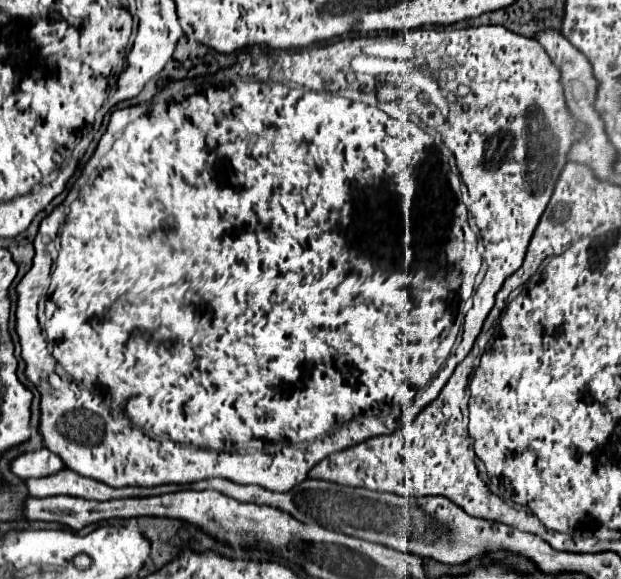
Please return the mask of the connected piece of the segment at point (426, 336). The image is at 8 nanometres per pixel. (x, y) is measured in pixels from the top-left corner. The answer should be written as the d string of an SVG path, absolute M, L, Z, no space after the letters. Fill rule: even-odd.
M488 25L488 27L470 27L470 29L462 29L462 31L460 31L460 30L454 30L454 29L444 29L444 30L443 30L443 31L435 31L435 30L426 30L426 29L420 29L420 28L419 28L419 29L415 29L415 30L412 30L412 29L410 29L410 31L399 31L399 32L396 32L396 33L393 33L393 34L392 34L392 33L384 33L384 35L380 35L380 45L384 45L384 49L388 49L388 53L392 53L392 57L396 57L396 65L404 65L404 69L408 69L408 65L412 65L412 62L413 62L413 63L414 63L414 64L415 64L415 65L416 65L416 67L418 67L418 68L422 68L422 70L425 70L425 69L428 69L428 68L429 68L429 70L430 70L430 69L431 69L431 68L432 68L432 67L433 67L433 68L436 68L436 67L435 67L435 66L440 66L440 67L448 67L448 69L452 69L452 71L456 71L456 73L460 73L460 85L459 85L459 86L458 86L458 91L460 91L460 97L456 97L456 101L452 101L452 103L448 103L448 113L440 113L440 109L436 109L436 105L424 105L424 113L422 113L422 115L420 115L420 117L418 117L418 115L416 115L416 113L414 113L414 111L410 111L410 107L408 107L408 103L402 103L402 101L404 101L404 99L400 99L400 101L398 101L398 103L394 103L394 101L378 101L378 99L376 99L376 95L374 95L374 93L372 93L372 87L368 87L368 83L360 83L360 87L358 87L358 83L356 83L356 81L354 81L354 75L352 75L352 73L351 73L351 82L349 82L349 80L348 80L348 74L350 74L350 65L348 65L348 61L350 61L350 59L354 59L354 57L358 57L358 55L360 55L360 53L362 53L362 47L364 47L364 41L362 41L362 38L352 38L352 39L341 39L341 40L339 40L339 41L338 41L338 42L335 42L335 43L332 43L332 45L324 45L324 47L322 47L322 45L320 45L320 47L318 47L318 45L312 45L312 47L306 47L306 49L298 49L298 51L294 51L294 53L288 53L288 51L274 51L274 53L270 53L270 51L262 51L262 49L252 49L252 51L248 51L248 53L240 53L240 55L238 55L238 61L236 61L236 65L234 65L234 67L228 67L228 69L220 69L220 71L218 71L218 73L214 73L214 75L206 75L206 77L194 77L194 79L182 79L182 81L174 81L174 83L168 83L168 85L166 85L166 87L164 87L164 89L162 89L162 91L160 91L160 93L156 93L156 95L154 95L154 97L152 97L152 99L150 99L150 101L148 101L148 103L142 103L142 105L136 105L136 109L132 109L132 107L134 107L134 105L133 105L133 106L129 106L129 107L126 107L126 108L123 108L123 109L117 109L117 110L115 110L115 111L114 111L114 112L112 112L112 114L111 114L111 117L110 117L110 121L109 121L109 123L108 123L108 126L107 126L107 129L106 129L106 132L105 132L105 133L104 133L104 135L103 135L103 136L102 136L102 137L101 137L101 139L100 139L100 141L99 141L99 143L98 143L98 145L97 145L97 147L96 147L96 150L95 150L95 152L94 152L94 154L93 154L93 155L92 155L92 157L91 157L91 159L90 159L90 161L89 161L89 162L88 162L88 166L89 166L89 167L91 167L91 168L92 168L92 169L94 169L94 173L92 173L92 177L90 177L90 183L88 183L88 185L86 185L86 187L82 187L82 189L80 189L80 195L78 195L78 199L76 199L76 201L74 201L74 203L72 203L72 205L70 205L70 213L68 213L68 215L67 215L67 212L66 212L66 209L65 209L65 207L64 207L64 205L63 205L63 204L62 204L62 205L60 205L60 206L58 206L58 207L57 207L57 208L55 208L55 209L54 209L54 210L53 210L53 212L52 212L52 213L51 213L51 214L50 214L50 215L48 215L48 216L47 216L47 217L46 217L46 218L44 218L44 219L43 219L43 220L42 220L42 222L41 222L41 223L40 223L40 226L39 226L39 231L38 231L38 234L37 234L37 236L36 236L36 238L35 238L35 240L34 240L34 244L33 244L33 245L34 245L34 249L35 249L35 255L34 255L34 265L32 265L32 269L30 269L30 271L28 271L28 273L26 273L26 275L24 275L24 277L22 277L22 281L20 281L20 283L18 283L18 287L16 287L16 293L18 293L18 309L16 309L16 321L18 321L18 323L16 323L16 331L18 331L18 335L20 335L20 345L22 345L22 359L24 359L24 361L26 361L26 375L28 375L28 379L30 379L30 381L32 381L32 383L33 383L33 384L34 384L34 385L39 385L39 381L42 381L42 383L48 383L48 381L50 381L50 383L54 383L54 369L56 369L56 365L57 365L57 363L60 363L60 365L62 365L62 369L64 369L64 371L66 371L66 373L64 373L64 377L72 377L72 381L60 381L60 389L44 389L44 393L42 393L42 401L40 401L40 409L42 409L42 417L40 417L40 435L42 435L42 437L44 437L44 445L46 445L46 447L48 447L48 449L50 449L50 451L52 451L52 453L56 453L56 455L60 455L60 457L62 457L62 461L64 461L64 463L66 463L66 467L68 467L68 469L72 469L72 471L76 471L76 473L78 473L78 475L84 475L84 477L92 477L92 479L96 479L96 481L102 481L102 483L106 483L106 485L110 485L110 487L136 487L136 485L138 485L138 487L156 487L156 485L164 485L164 483L178 483L178 485L182 485L182 483L194 483L194 481L202 481L202 479L210 479L210 477L222 477L222 479L228 479L228 481L234 481L234 483L240 483L240 485L260 485L260 487L264 487L264 489L270 489L270 491L278 491L278 493L286 493L286 491L290 491L290 489L292 489L292 487L294 487L294 485L300 485L300 483L302 483L302 481L304 481L304 479L306 479L306 477L308 477L308 471L310 471L310 469L312 469L312 467L314 467L314 465L316 465L316 463L320 463L320 461L322 461L322 459L324 459L324 457L328 457L328 455L330 455L330 453L334 453L334 451L342 451L342 449L346 449L346 447L352 447L352 445L356 445L356 443L362 443L362 441L366 441L366 439L370 439L370 437L378 437L378 435L390 435L390 433L394 433L394 431L396 431L396 429L400 429L400 427L402 427L402 425L404 425L404 423L410 423L410 421L414 421L414 419L416 419L416 415L418 415L418 413L420 413L420 411L422 411L422 409L424 409L424 407L426 407L426 405L428 405L428 403L432 403L432 401L434 401L434 399L436 399L436 397L438 397L438 393L440 393L440 391L442 391L442 387L444 387L444 385L446 385L446 381L448 381L448 377L450 377L450 375L452 375L452 371L454 371L454 367L456 367L456 365L458 365L458 363L460 363L460 361L462 361L462 359L464 359L464 357L466 357L466 355L468 355L468 353L470 353L470 349L472 349L472 345L474 345L474 341L476 341L476 337L478 337L478 333L480 333L480 329L482 329L482 323L484 323L484 319L486 319L486 315L488 315L488 313L490 313L490 309L492 309L492 307L494 307L494 297L496 297L496 293L498 293L498 291L500 291L500 287L502 287L502 283L504 283L504 281L506 281L506 277L510 277L510 275L512 275L512 273L514 273L514 271L518 271L518 269L520 269L520 265L522 265L522 261L524 261L524 253L526 253L526 249L528 249L528 243L530 243L530 239L532 239L532 233L534 233L534 229L536 229L536 225L538 225L538 221L540 221L540 217L542 217L542 213L544 213L544 209L546 209L546 205L548 205L548 201L550 201L550 197L552 197L552 193L554 193L554 187L556 187L556 181L558 181L558 177L560 177L560 173L562 173L562 169L564 169L564 165L566 165L566 163L568 163L568 149L570 149L570 147L572 147L572 145L574 145L574 143L576 143L576 141L580 141L580 139L582 139L582 137L584 137L584 135L586 135L586 133L588 133L588 131L586 131L586 125L584 125L584 123L582 123L582 121L578 121L578 119L576 119L576 117L574 117L574 115L572 115L572 113L570 113L570 109L568 109L568 105L566 105L566 99L564 99L564 89L562 89L562 85L560 85L560 69L558 69L558 67L556 67L556 65L554 65L554 63L552 63L552 59L550 59L550 57L548 57L548 55L546 55L546 51L544 51L544 49L542 49L542 47L540 47L540 43L538 43L538 41L536 41L536 39L528 39L528 37L520 37L520 35L514 35L514 33L512 33L512 31L508 31L508 29L504 29L504 27L502 27L502 25ZM442 145L444 145L444 147L448 147L448 149L450 149L450 151L452 151L452 153L454 153L454 157L456 157L456 165L458 165L458 171L460 171L460 177L462 177L462 181L464 181L464 185L466 185L466 189L468 189L468 193L462 193L462 195L461 195L461 197L462 197L462 202L463 202L463 203L464 203L464 204L465 204L465 205L466 205L466 206L467 206L467 209L466 209L466 207L458 207L458 215L456 215L456 205L458 205L458 197L456 197L456 201L454 201L454 197L452 197L452 195L454 195L454 193L452 193L452 189L450 189L450 187L448 187L448 185L446 185L446 183L448 183L448 181L440 181L440 183L438 183L438 179L436 179L436 175L438 175L438 165L436 165L436 161L434 161L434 159L436 159L436 157L438 157L438 155L440 155L440 147L442 147ZM44 293L46 293L46 311L44 311L44 315L46 315L46 325L44 325L44 331L46 331L46 339L48 339L48 341L50 341L50 343L54 343L54 357L52 357L52 355L50 355L50 354L51 354L51 350L50 350L50 349L48 349L48 341L44 341L44 331L42 331L42 327L40 327L40 321L38 321L38 303L40 303L40 299L42 299L42 295L44 295Z

